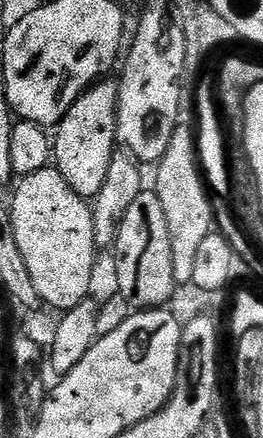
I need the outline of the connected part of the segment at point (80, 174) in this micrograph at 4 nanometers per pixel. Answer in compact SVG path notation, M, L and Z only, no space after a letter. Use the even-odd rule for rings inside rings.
M108 81L93 83L80 95L54 131L54 166L66 177L66 185L89 201L95 200L102 189L110 161L118 150L119 89L115 82L104 82Z

